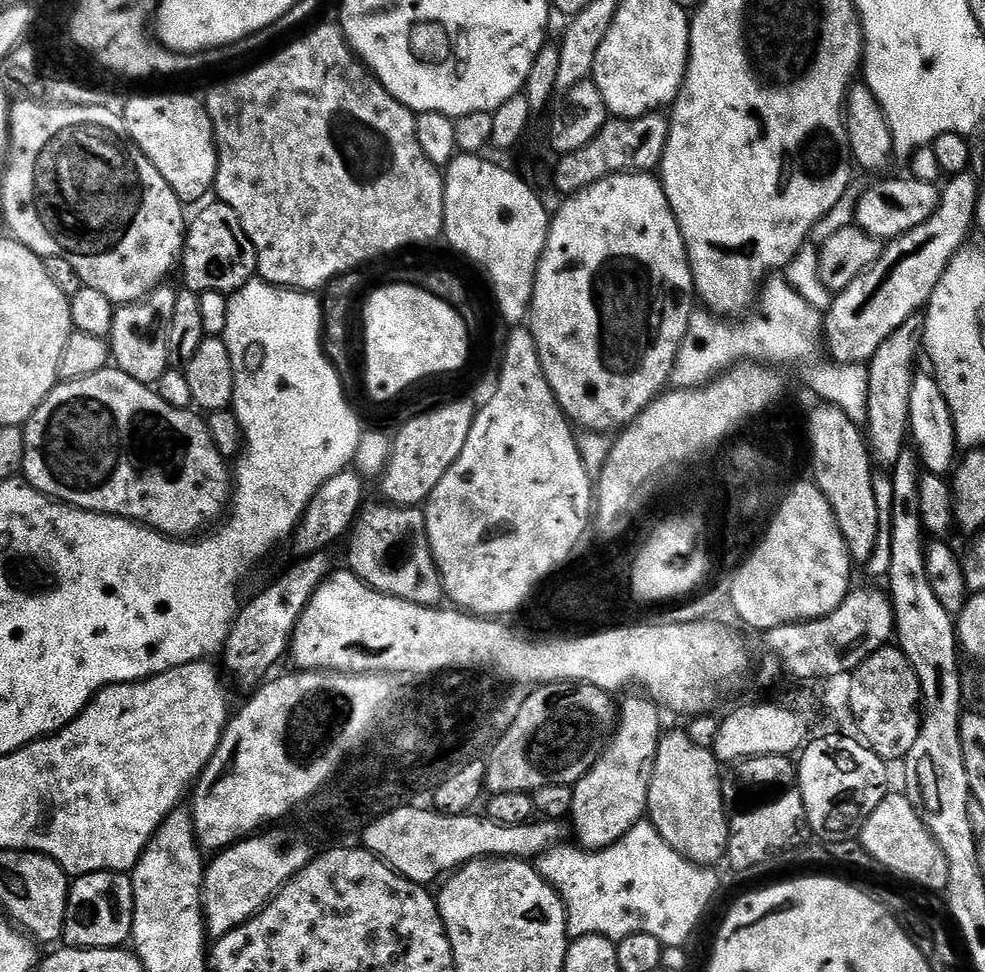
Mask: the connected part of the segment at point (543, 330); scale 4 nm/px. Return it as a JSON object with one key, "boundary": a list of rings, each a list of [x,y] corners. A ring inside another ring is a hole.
{"boundary":[[[618,172],[615,176],[602,178],[588,188],[569,195],[565,200],[568,201],[557,212],[555,209],[551,217],[544,256],[536,271],[536,289],[532,295],[530,309],[533,336],[531,339],[540,355],[540,361],[544,364],[544,372],[548,376],[552,393],[569,421],[577,425],[580,423],[584,428],[593,428],[596,432],[608,432],[611,428],[620,430],[639,420],[643,412],[669,387],[672,371],[676,369],[676,359],[680,357],[680,347],[684,345],[684,340],[688,336],[688,327],[694,311],[692,263],[688,261],[688,251],[676,216],[672,213],[672,207],[664,193],[664,186],[655,175],[647,172]]]}

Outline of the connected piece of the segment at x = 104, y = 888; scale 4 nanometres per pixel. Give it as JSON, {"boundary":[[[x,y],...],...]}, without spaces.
{"boundary":[[[89,872],[71,881],[63,939],[73,948],[119,948],[132,939],[134,890],[127,875]]]}

